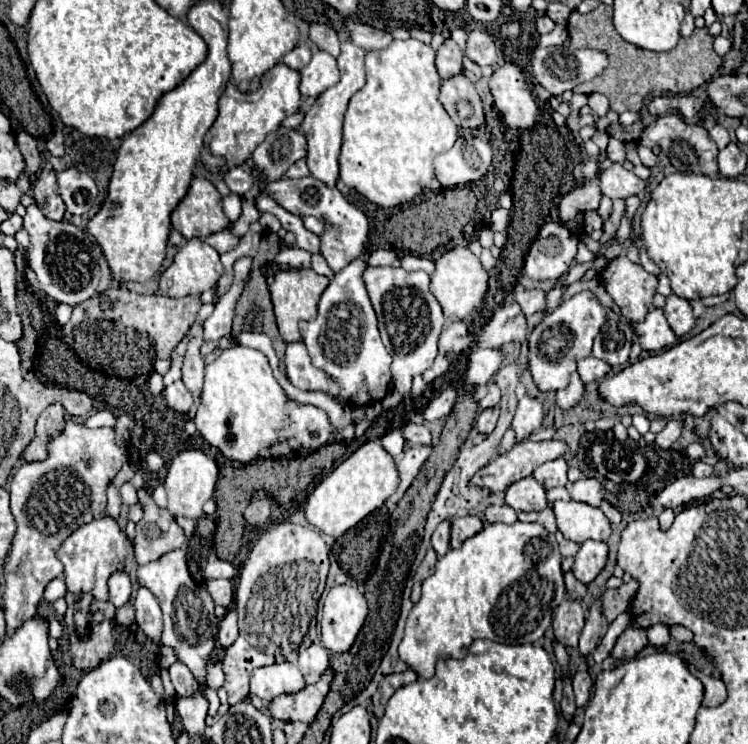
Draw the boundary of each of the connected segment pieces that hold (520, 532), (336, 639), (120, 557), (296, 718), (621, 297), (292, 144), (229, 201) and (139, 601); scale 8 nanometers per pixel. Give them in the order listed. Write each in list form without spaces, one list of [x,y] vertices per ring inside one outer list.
[[[486,524],[476,536],[468,538],[458,550],[450,550],[436,564],[432,576],[422,582],[422,598],[410,610],[398,656],[420,678],[434,676],[436,658],[462,658],[476,638],[500,644],[526,644],[542,638],[552,624],[556,606],[564,600],[564,576],[560,570],[560,550],[554,534],[540,524]]]
[[[334,586],[322,606],[322,644],[332,654],[346,652],[354,644],[366,614],[368,604],[358,588]]]
[[[110,516],[92,520],[90,524],[84,524],[76,532],[72,532],[58,550],[58,558],[64,564],[68,590],[74,594],[88,592],[98,600],[108,600],[108,586],[106,586],[108,578],[110,578],[110,574],[124,570],[128,544],[130,542],[128,542],[126,534],[122,534],[118,524]]]
[[[328,668],[326,674],[322,674],[322,678],[316,684],[302,688],[298,694],[282,694],[282,696],[274,698],[268,708],[270,714],[278,720],[310,724],[316,718],[316,714],[330,690],[332,678],[334,678],[334,672],[332,672],[332,668]]]
[[[618,256],[604,266],[600,282],[626,320],[640,322],[646,318],[658,288],[658,278],[654,274],[648,274],[640,264],[630,262],[626,256]]]
[[[280,128],[266,136],[266,140],[254,150],[252,162],[266,174],[266,182],[284,178],[286,170],[306,156],[306,138],[300,130]]]
[[[230,194],[228,198],[222,200],[222,206],[224,206],[224,214],[226,214],[232,222],[236,222],[238,216],[240,216],[240,212],[242,212],[242,208],[240,208],[240,198],[238,198],[236,194]]]
[[[140,588],[134,598],[136,608],[136,622],[144,630],[144,634],[154,642],[160,644],[162,636],[162,610],[154,598],[154,594],[146,588]]]

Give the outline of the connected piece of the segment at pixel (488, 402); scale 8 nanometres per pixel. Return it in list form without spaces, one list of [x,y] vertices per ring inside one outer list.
[[[490,382],[490,384],[486,386],[486,392],[484,392],[482,400],[480,400],[480,410],[492,408],[492,406],[496,406],[498,402],[500,402],[500,388],[498,388],[498,384]]]

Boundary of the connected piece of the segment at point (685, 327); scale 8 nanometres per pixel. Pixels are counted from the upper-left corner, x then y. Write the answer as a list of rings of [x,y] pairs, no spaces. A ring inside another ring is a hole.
[[[676,294],[668,296],[666,306],[664,306],[664,314],[666,314],[666,320],[668,320],[670,328],[674,330],[674,334],[678,338],[688,334],[694,328],[694,324],[696,324],[696,318],[692,314],[690,302],[684,300],[684,298],[678,298]]]

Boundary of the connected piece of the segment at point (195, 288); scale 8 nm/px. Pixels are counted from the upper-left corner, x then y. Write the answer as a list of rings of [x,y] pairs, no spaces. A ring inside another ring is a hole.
[[[192,238],[184,246],[178,248],[174,262],[164,270],[164,274],[160,278],[160,294],[170,296],[170,298],[202,294],[206,290],[212,290],[222,274],[224,274],[224,266],[220,262],[218,252],[210,244],[206,244],[198,238]]]

